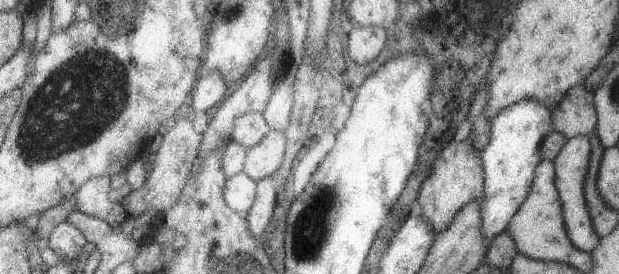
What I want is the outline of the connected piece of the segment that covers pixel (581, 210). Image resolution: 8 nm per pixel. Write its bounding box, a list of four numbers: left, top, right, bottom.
[551,137,599,253]

